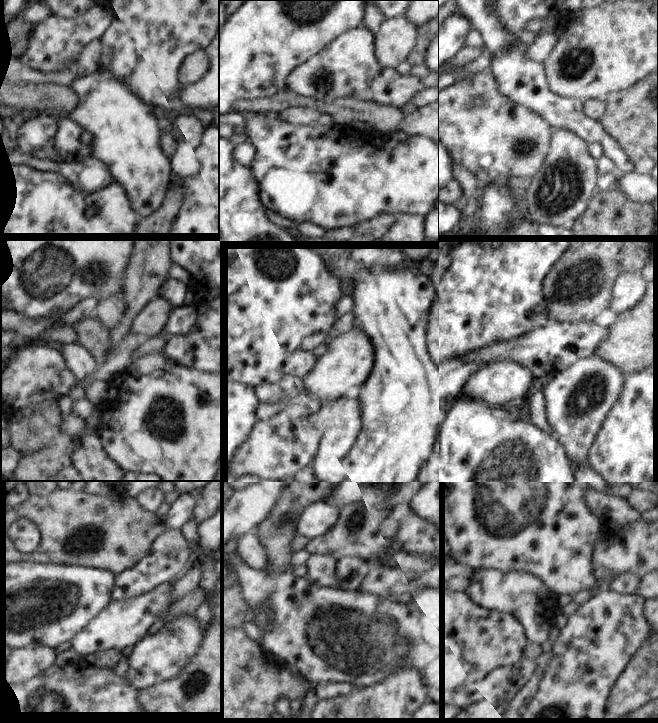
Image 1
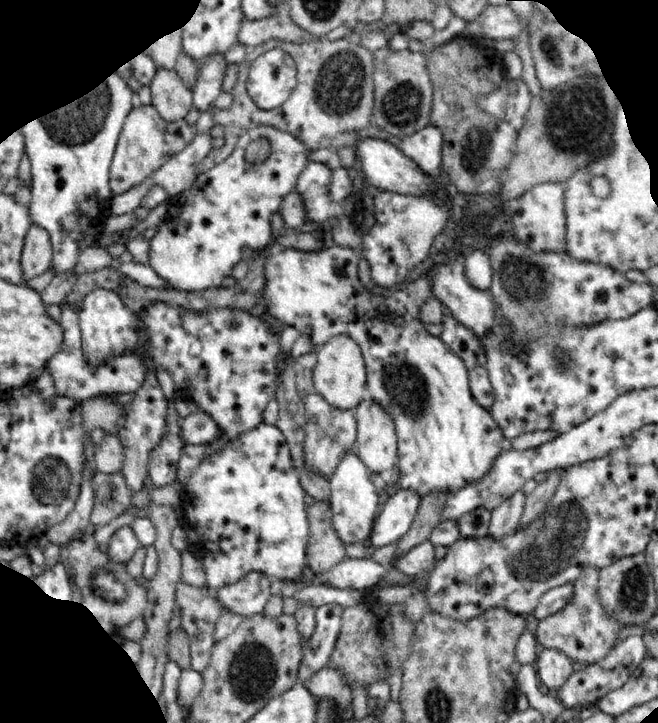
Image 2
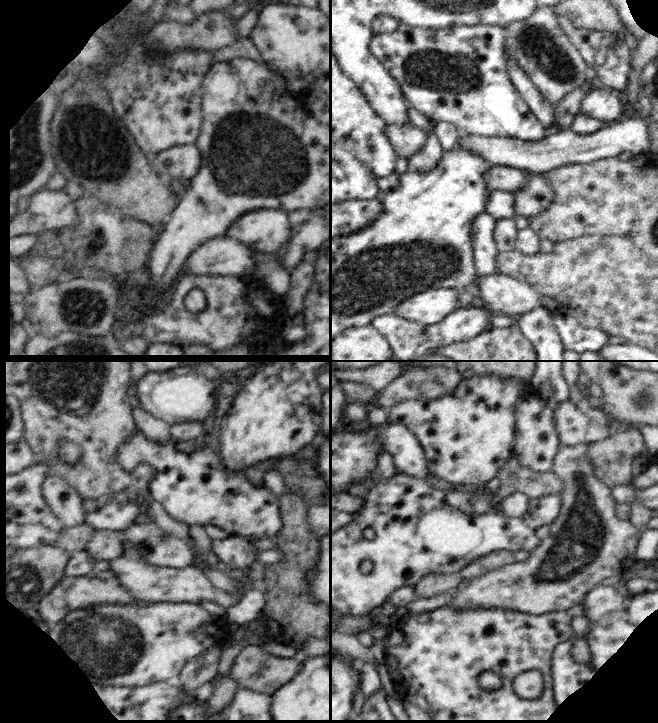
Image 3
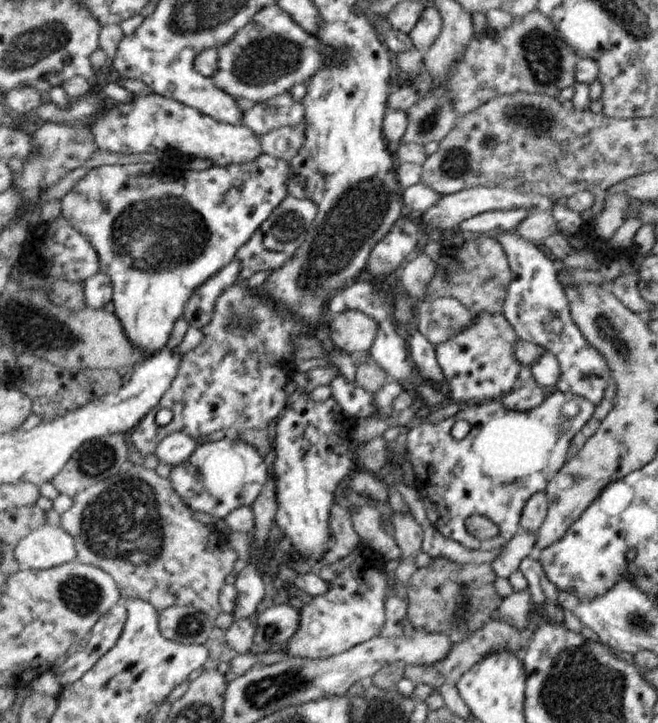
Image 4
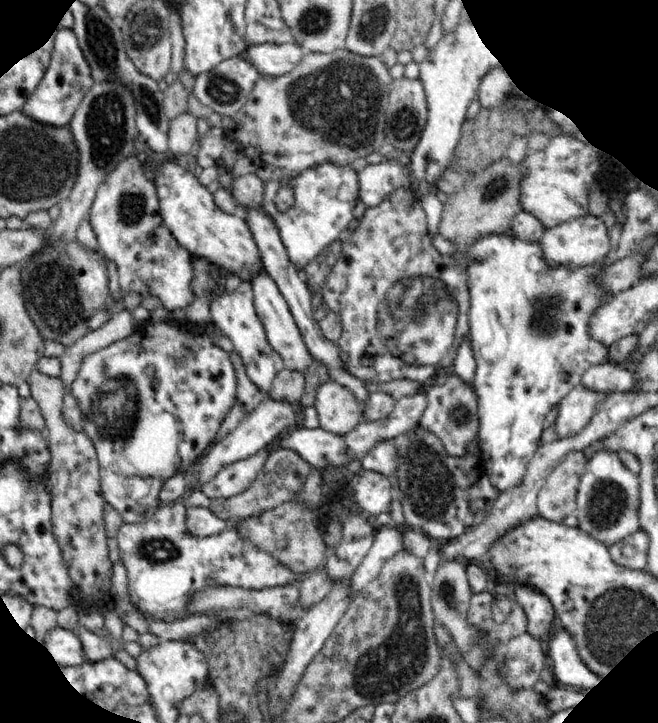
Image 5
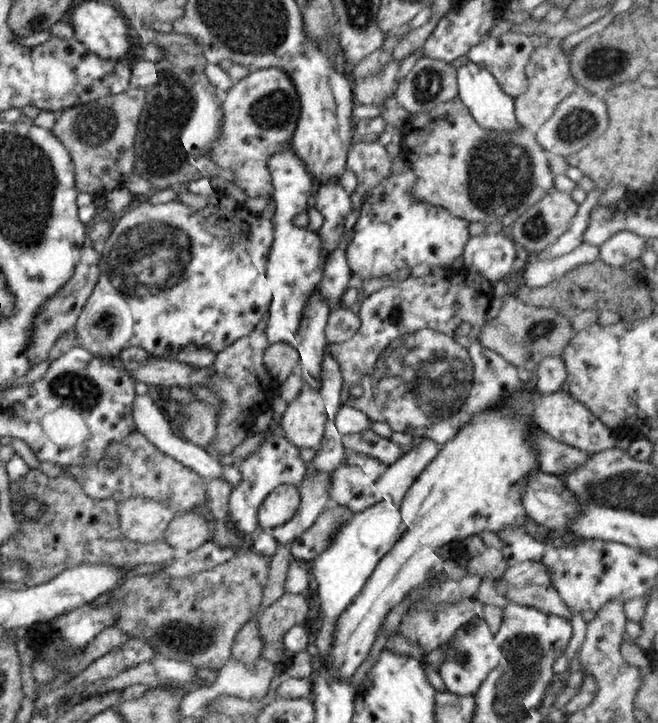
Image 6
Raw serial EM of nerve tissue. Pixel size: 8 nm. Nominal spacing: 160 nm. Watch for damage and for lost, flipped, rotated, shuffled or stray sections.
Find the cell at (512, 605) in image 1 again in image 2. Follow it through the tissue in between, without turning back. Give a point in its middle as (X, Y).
(601, 435)

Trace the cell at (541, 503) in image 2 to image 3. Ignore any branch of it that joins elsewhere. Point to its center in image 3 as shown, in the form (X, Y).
(560, 145)

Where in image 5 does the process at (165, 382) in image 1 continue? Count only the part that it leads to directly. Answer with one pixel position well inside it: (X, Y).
(236, 478)

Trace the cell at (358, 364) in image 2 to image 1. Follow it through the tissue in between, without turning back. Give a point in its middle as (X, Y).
(350, 359)

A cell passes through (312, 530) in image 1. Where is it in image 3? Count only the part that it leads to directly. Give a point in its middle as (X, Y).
(504, 293)

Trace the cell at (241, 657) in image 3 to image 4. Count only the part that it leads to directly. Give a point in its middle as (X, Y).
(498, 634)

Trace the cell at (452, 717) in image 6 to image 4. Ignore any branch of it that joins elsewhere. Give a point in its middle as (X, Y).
(295, 3)

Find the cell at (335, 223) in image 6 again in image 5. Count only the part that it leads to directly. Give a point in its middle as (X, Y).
(282, 332)

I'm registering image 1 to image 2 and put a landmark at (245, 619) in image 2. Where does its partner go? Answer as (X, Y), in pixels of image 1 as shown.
(105, 495)

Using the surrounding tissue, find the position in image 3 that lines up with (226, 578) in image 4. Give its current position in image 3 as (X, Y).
(130, 482)

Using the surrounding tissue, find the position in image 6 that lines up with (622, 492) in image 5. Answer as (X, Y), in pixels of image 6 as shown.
(469, 660)

